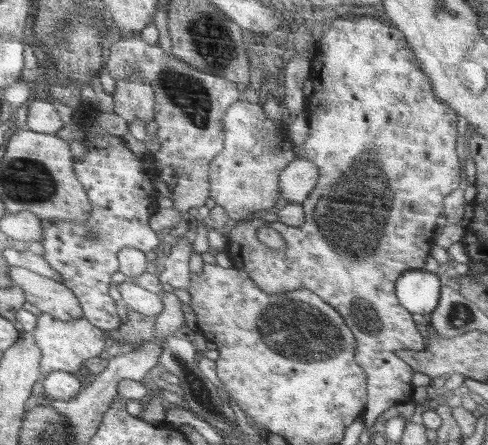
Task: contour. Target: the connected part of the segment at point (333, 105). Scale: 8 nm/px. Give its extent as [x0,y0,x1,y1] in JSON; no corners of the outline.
[226,16,462,428]

